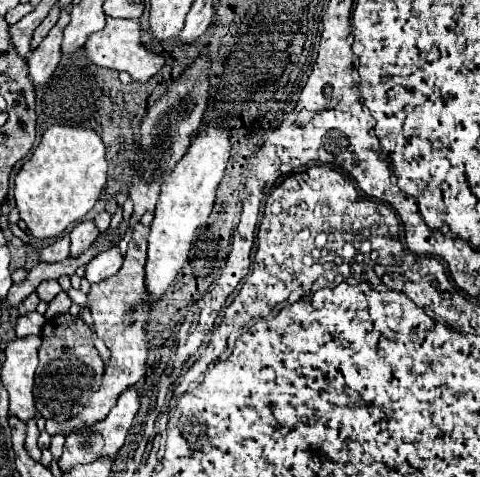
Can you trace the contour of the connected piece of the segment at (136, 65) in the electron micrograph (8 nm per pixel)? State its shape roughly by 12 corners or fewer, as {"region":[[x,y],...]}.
{"region":[[107,16],[85,42],[91,62],[147,82],[163,58],[139,40],[139,22]]}

